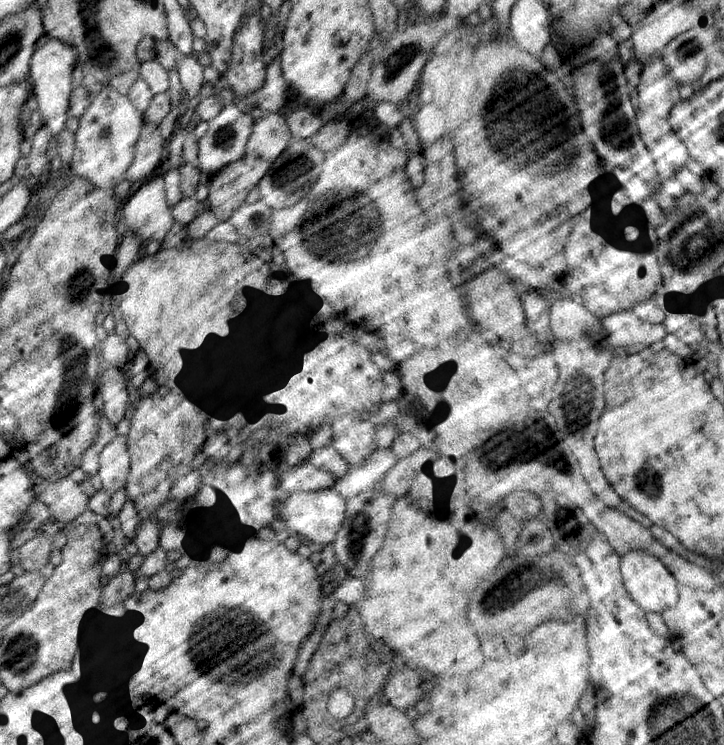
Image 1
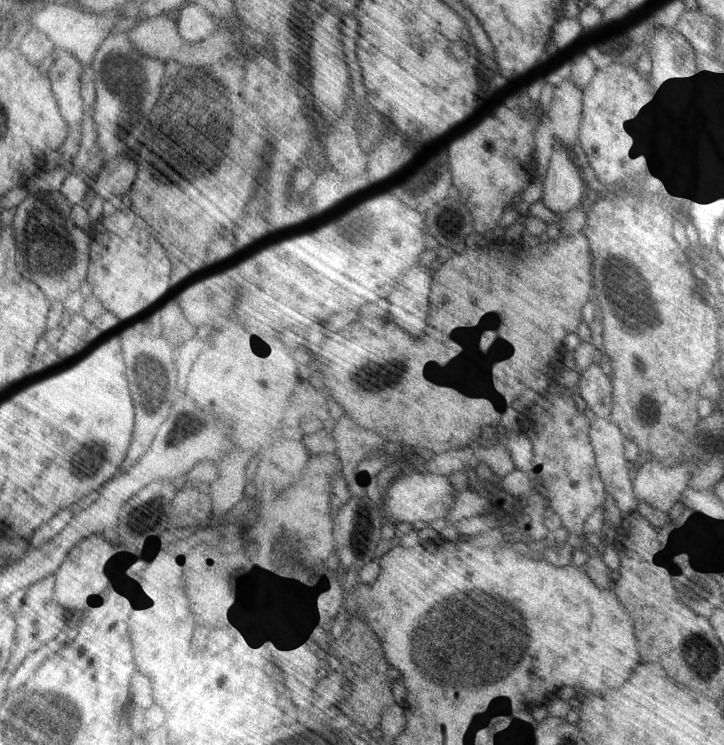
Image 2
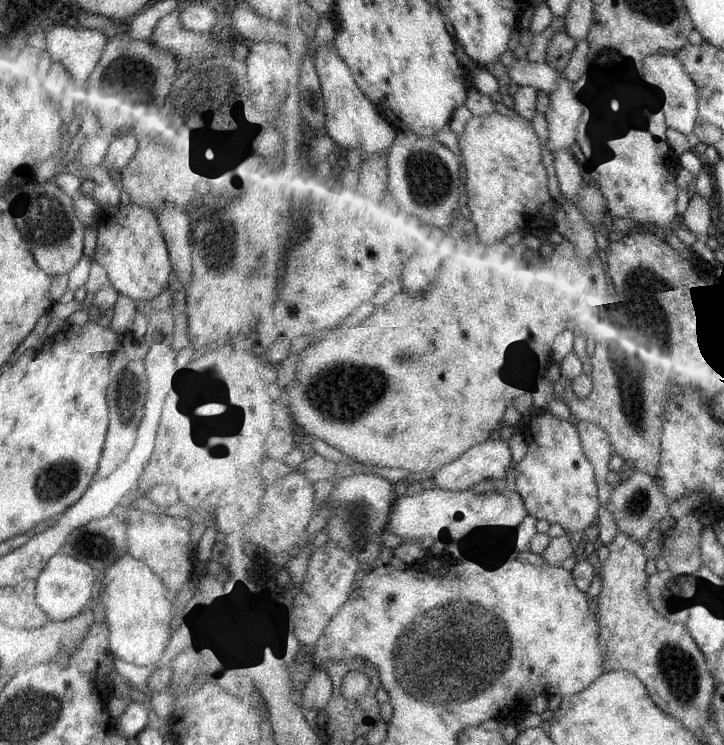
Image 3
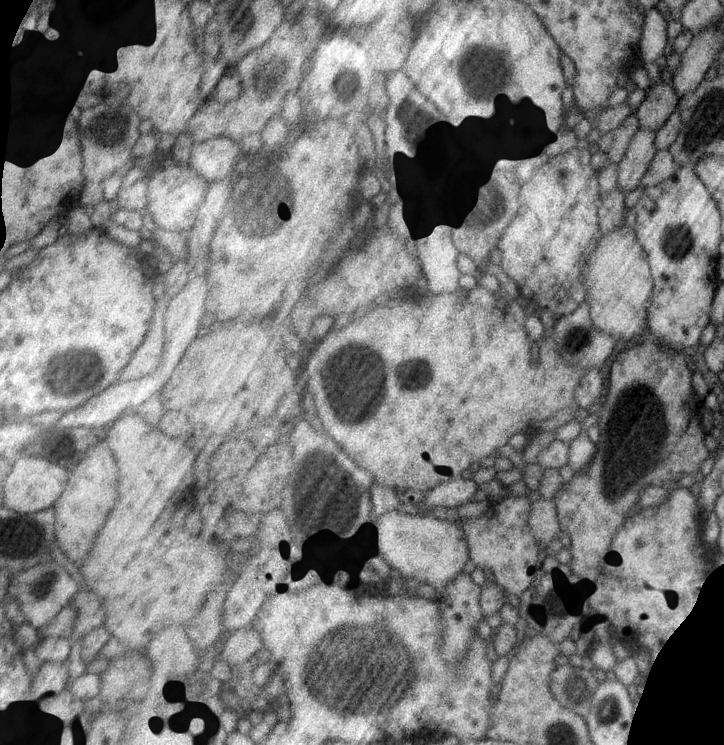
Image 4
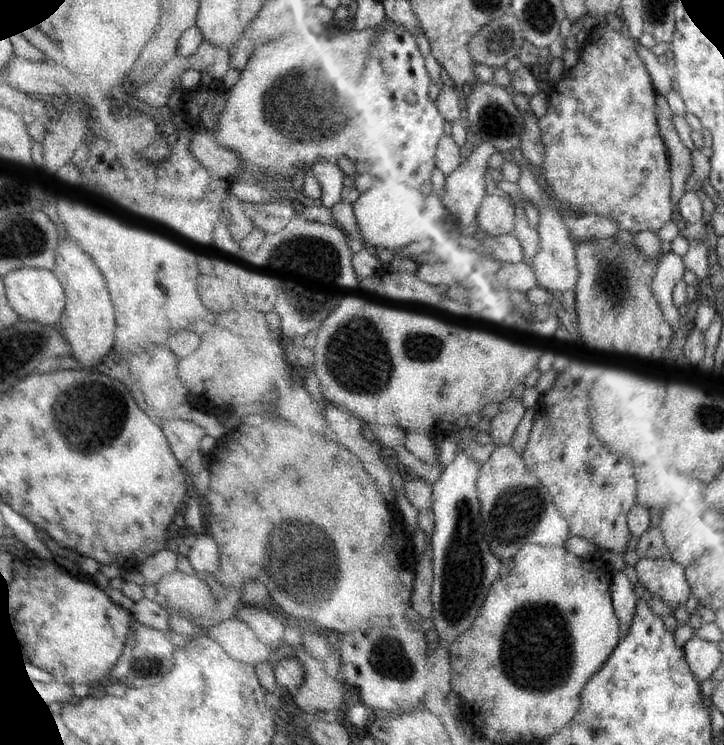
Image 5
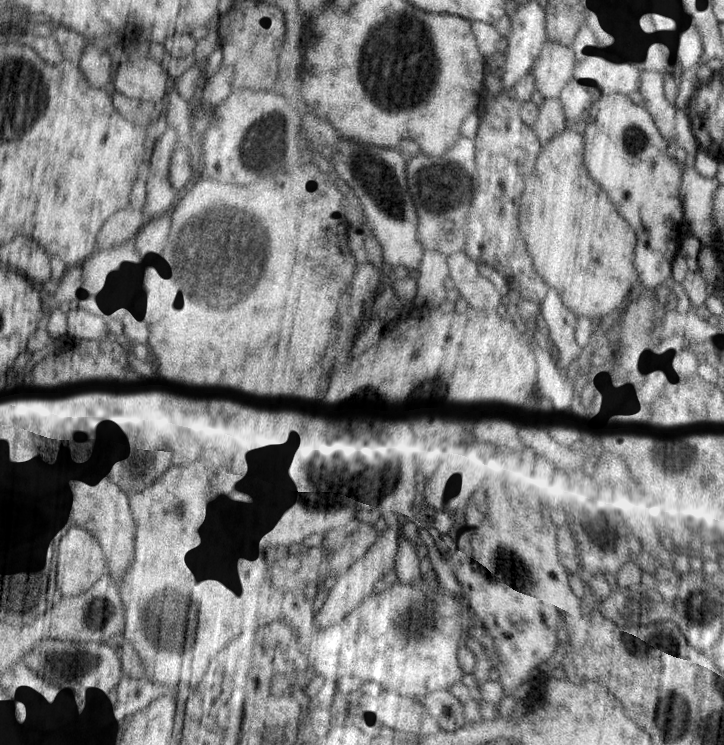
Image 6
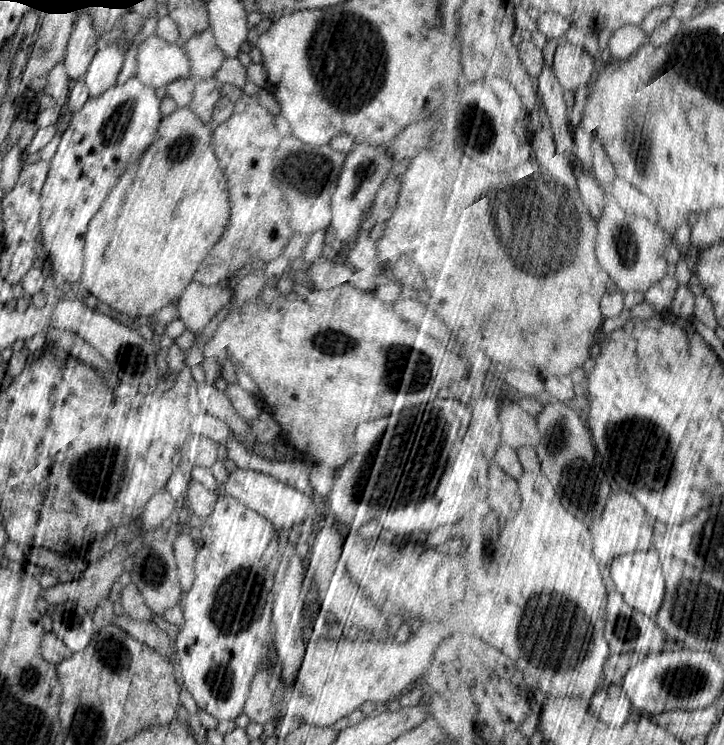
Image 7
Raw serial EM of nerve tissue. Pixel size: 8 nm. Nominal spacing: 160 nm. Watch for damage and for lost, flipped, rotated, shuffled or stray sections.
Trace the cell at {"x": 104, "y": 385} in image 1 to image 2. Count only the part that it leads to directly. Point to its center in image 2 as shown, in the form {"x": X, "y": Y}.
{"x": 595, "y": 387}

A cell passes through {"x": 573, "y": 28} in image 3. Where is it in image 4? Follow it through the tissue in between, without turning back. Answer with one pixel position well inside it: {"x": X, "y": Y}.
{"x": 695, "y": 62}

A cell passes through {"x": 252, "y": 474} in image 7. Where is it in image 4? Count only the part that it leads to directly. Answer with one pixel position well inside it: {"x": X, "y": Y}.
{"x": 427, "y": 550}

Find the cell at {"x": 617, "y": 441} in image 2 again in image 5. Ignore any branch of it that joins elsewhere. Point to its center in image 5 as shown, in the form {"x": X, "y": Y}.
{"x": 496, "y": 214}

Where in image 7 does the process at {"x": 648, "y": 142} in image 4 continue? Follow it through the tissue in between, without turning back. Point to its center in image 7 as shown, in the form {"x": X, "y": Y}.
{"x": 206, "y": 58}

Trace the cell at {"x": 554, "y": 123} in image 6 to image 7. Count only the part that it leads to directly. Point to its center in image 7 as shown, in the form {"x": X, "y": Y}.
{"x": 208, "y": 92}

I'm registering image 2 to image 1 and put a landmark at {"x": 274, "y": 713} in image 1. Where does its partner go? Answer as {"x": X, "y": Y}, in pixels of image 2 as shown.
{"x": 429, "y": 702}

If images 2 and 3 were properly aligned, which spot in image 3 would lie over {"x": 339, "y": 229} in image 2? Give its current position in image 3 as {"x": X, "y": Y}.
{"x": 356, "y": 229}

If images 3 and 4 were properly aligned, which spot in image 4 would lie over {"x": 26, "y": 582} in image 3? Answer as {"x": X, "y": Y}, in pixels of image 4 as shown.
{"x": 0, "y": 467}

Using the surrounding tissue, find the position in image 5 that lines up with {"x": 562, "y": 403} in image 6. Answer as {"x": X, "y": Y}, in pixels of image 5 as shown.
{"x": 512, "y": 299}

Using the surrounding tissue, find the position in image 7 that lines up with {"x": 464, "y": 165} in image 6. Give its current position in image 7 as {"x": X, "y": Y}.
{"x": 275, "y": 155}

